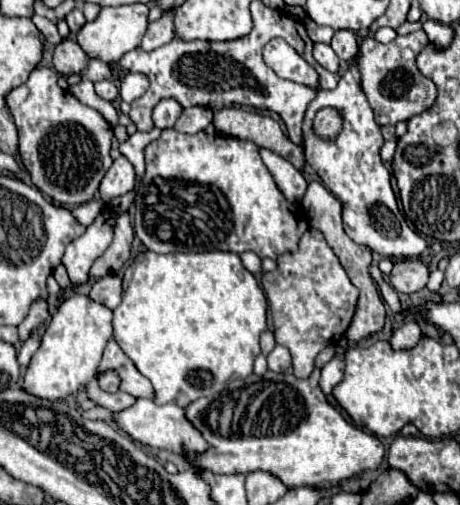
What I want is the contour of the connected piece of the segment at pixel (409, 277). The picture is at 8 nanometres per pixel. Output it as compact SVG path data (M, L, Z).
M404 259L404 261L398 261L394 265L388 279L398 293L412 295L412 293L426 287L428 267L420 259Z

